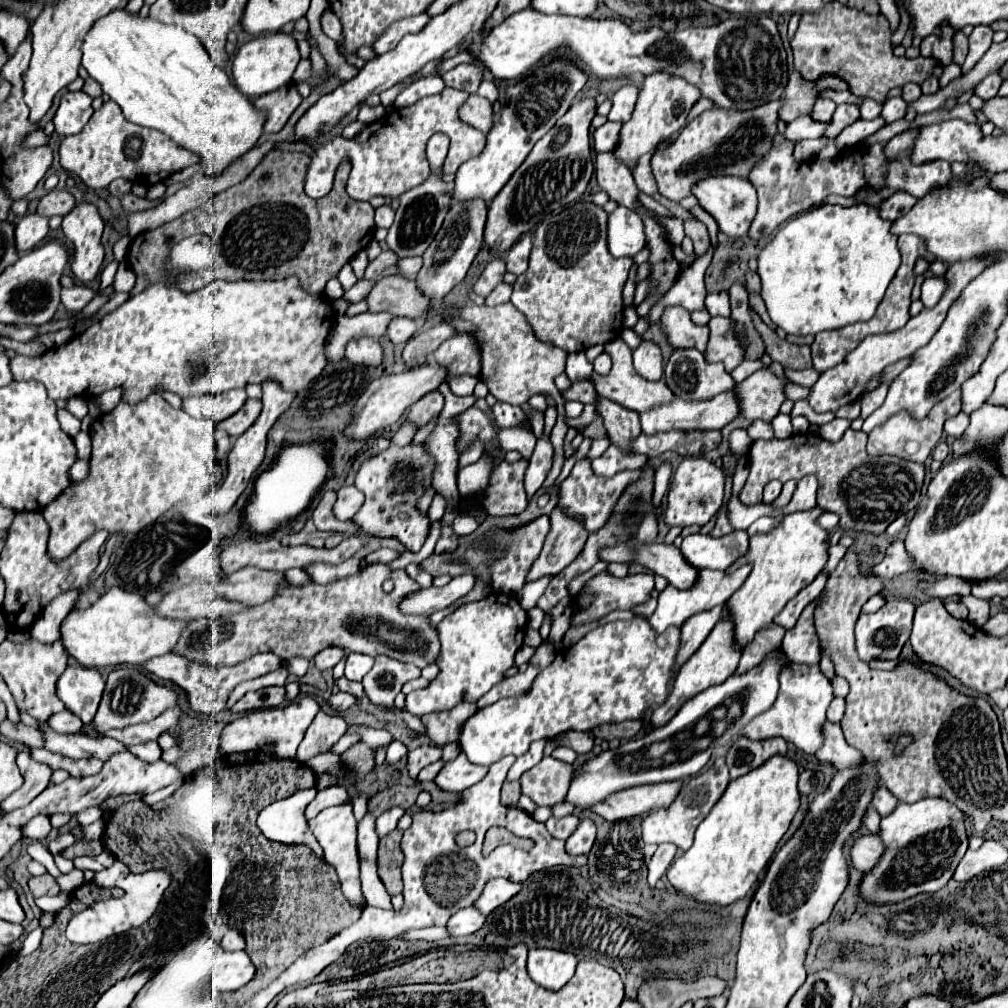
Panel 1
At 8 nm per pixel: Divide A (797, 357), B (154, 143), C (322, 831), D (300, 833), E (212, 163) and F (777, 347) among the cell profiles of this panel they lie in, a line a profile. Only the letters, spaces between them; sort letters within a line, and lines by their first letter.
A F
B
C
D
E

